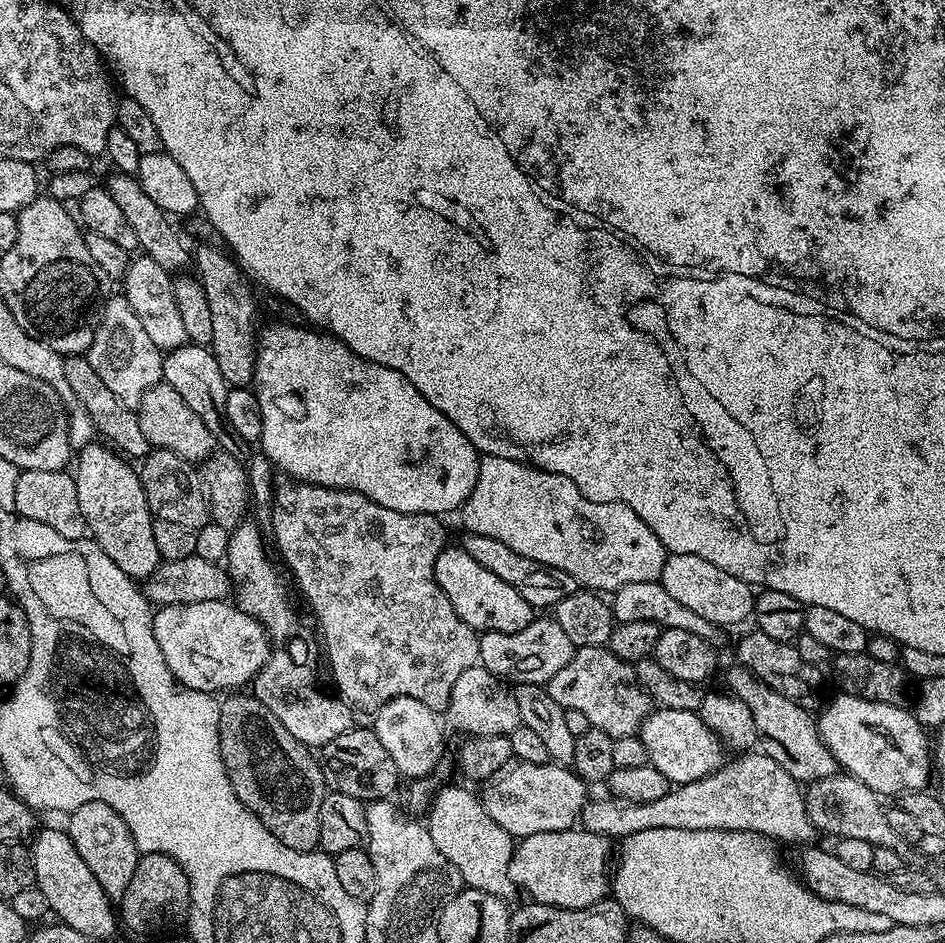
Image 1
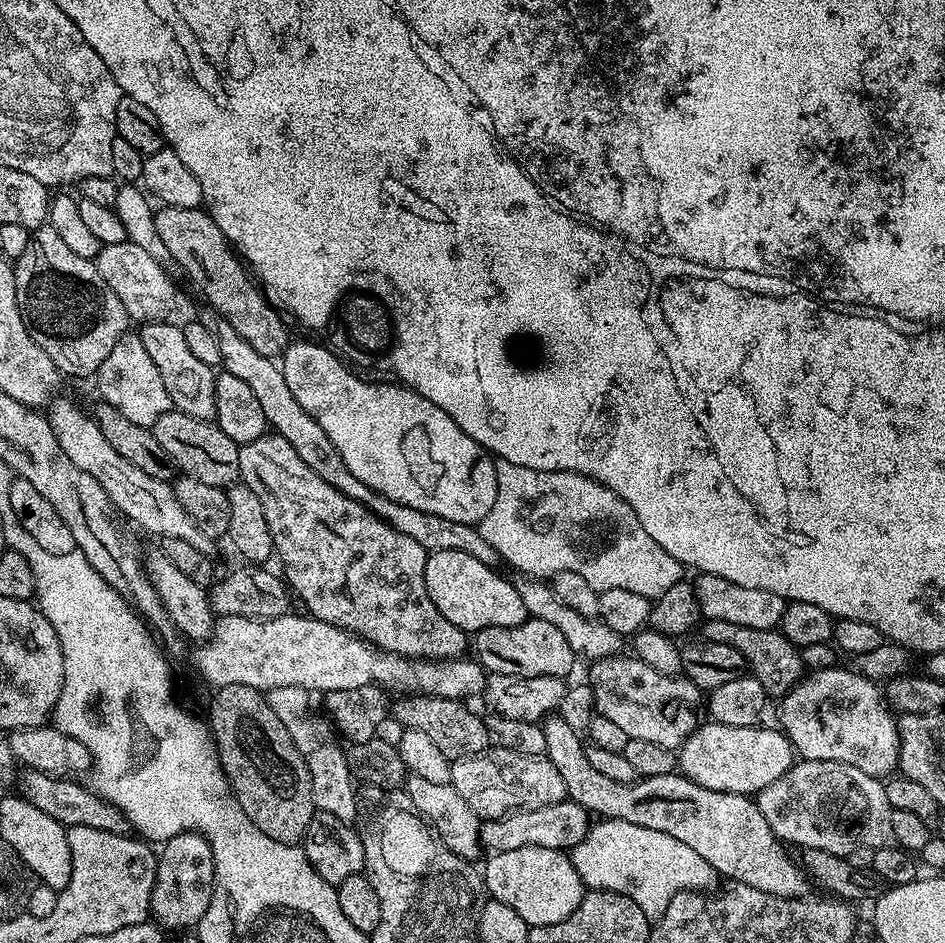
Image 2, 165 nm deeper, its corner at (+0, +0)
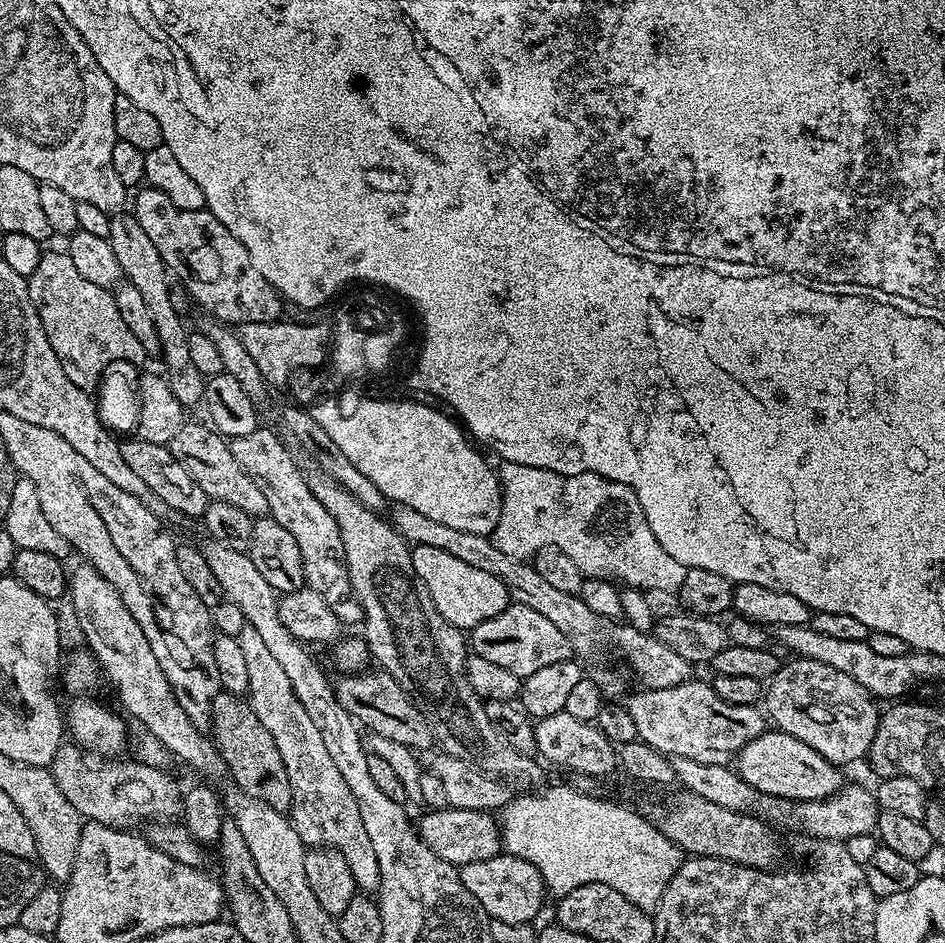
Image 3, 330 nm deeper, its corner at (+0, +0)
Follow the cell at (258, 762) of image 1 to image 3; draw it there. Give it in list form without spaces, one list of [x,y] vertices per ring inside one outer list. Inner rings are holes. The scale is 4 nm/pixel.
[[[221,690],[214,698],[210,728],[213,733],[216,731],[214,742],[227,771],[232,771],[236,779],[235,787],[252,798],[258,798],[258,802],[266,802],[266,806],[274,810],[287,813],[292,806],[290,778],[286,778],[286,766],[270,730],[258,722],[258,714],[254,714],[251,703],[232,692]]]

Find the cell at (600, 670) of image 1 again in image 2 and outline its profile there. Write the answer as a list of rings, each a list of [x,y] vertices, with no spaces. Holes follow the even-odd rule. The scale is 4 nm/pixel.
[[[624,655],[591,661],[589,668],[592,669],[586,682],[592,687],[596,714],[622,726],[629,740],[642,738],[642,742],[658,742],[658,746],[679,749],[685,738],[698,727],[696,711],[702,708],[701,689],[683,674],[658,674],[658,670],[646,666],[646,662],[637,660],[635,655]]]

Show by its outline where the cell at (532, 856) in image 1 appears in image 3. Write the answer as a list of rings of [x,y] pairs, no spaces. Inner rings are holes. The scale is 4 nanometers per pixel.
[[[501,854],[482,862],[470,862],[460,868],[460,877],[466,890],[470,890],[470,894],[474,894],[474,898],[484,907],[484,913],[498,922],[527,924],[535,921],[546,897],[542,874],[529,860],[517,856]]]

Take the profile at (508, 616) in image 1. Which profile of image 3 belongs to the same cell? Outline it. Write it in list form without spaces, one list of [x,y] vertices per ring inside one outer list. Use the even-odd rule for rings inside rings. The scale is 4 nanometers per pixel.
[[[418,544],[412,548],[412,561],[418,578],[422,578],[426,590],[430,590],[430,598],[434,598],[434,606],[438,606],[438,614],[456,628],[474,629],[486,622],[486,618],[494,618],[494,614],[502,614],[502,610],[508,608],[508,587],[502,581],[494,578],[494,574],[486,574],[486,570],[477,570],[475,566],[453,558],[446,550]]]

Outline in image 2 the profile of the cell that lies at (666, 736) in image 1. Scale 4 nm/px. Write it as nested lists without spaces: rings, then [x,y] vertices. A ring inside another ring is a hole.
[[[715,722],[707,723],[701,723],[678,749],[679,771],[698,782],[698,786],[752,796],[792,768],[794,749],[783,731],[769,726],[735,728]]]

